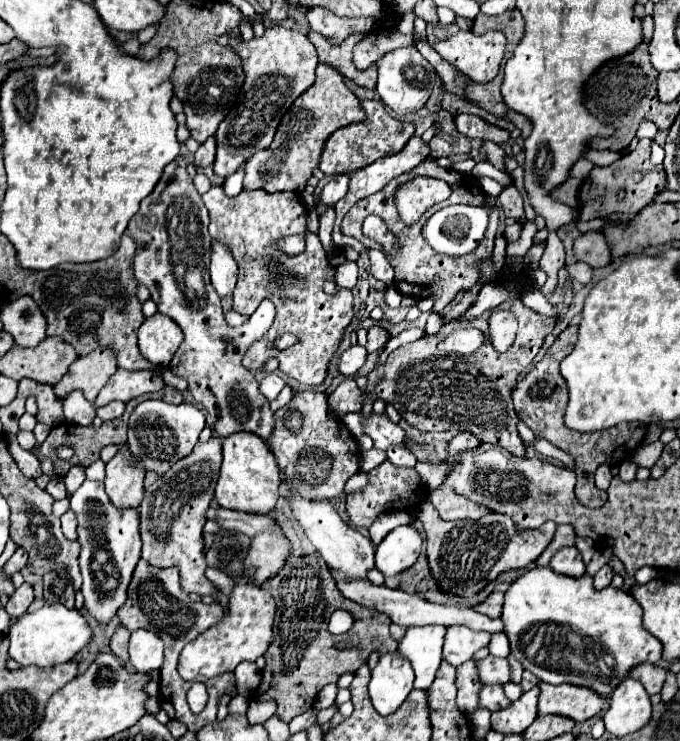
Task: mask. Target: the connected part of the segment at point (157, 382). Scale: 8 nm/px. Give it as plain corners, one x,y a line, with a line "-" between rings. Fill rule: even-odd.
118,368
116,374
108,380
108,384
100,390
94,406
108,404
112,400
128,402
148,392
158,392
164,388
164,380
154,370
126,370

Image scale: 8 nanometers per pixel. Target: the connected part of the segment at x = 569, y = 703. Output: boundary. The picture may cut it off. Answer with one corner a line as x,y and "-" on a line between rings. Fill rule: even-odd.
540,682
540,698
538,698
538,712
544,714
560,714
568,716
576,722
584,722
596,716
610,704
610,696
600,696
598,692
574,686
574,684
548,684

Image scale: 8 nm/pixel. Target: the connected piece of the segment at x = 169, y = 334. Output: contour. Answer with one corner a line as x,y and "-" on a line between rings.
160,312
146,318
138,328
138,346
140,352
156,366
166,368
172,354
184,340
182,328
170,318

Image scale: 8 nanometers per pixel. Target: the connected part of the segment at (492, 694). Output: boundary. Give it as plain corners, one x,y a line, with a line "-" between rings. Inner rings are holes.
482,686
480,694
478,694
478,706
480,708
488,708
488,710
498,710
504,708
506,704
510,704
510,700
504,696
502,686

